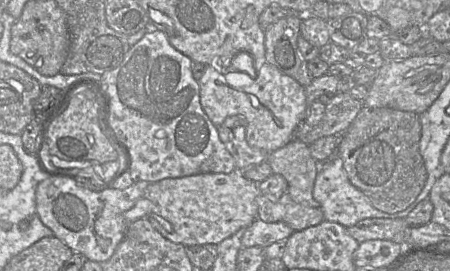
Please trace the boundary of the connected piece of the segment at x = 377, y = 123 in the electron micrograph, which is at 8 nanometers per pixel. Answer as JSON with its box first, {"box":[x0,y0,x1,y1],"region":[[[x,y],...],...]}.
{"box":[335,106,427,214],"region":[[[363,106],[349,128],[341,134],[335,155],[342,159],[351,183],[369,198],[376,209],[395,214],[415,201],[427,180],[426,165],[419,151],[420,139],[421,124],[417,113]]]}

